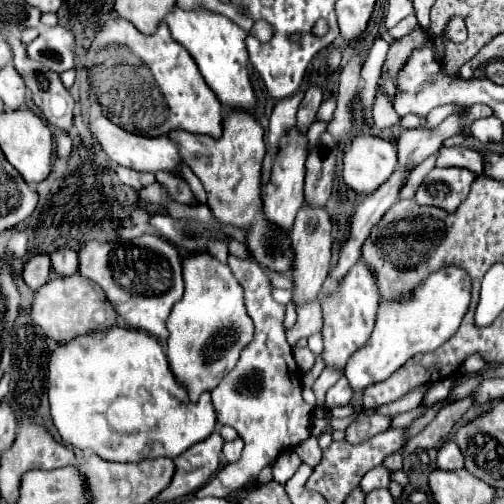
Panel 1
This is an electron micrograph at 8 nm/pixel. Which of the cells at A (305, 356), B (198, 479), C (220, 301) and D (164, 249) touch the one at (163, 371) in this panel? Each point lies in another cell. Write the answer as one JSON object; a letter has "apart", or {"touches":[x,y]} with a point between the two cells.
{"A":"apart","B":{"touches":[194,444]},"C":{"touches":[179,380]},"D":{"touches":[144,332]}}

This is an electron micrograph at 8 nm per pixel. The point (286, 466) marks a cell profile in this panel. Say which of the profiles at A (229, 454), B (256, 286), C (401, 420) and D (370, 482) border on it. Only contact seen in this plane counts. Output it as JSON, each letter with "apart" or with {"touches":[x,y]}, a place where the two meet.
{"A":"apart","B":{"touches":[282,453]},"C":"apart","D":"apart"}

